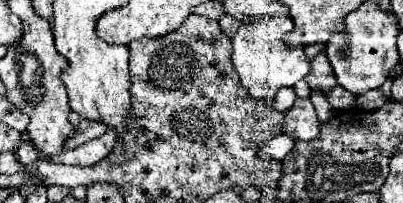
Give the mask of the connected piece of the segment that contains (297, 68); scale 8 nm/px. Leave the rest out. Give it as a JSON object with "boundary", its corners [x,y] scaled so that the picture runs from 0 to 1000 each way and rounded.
{"boundary":[[[638,113],[593,133],[588,163],[573,182],[573,202],[578,202],[573,310],[593,360],[598,419],[613,438],[613,458],[628,488],[667,498],[687,468],[692,438],[727,429],[767,350],[767,291],[757,281],[752,232],[712,232],[692,182],[677,182],[663,153],[648,163]]]}

